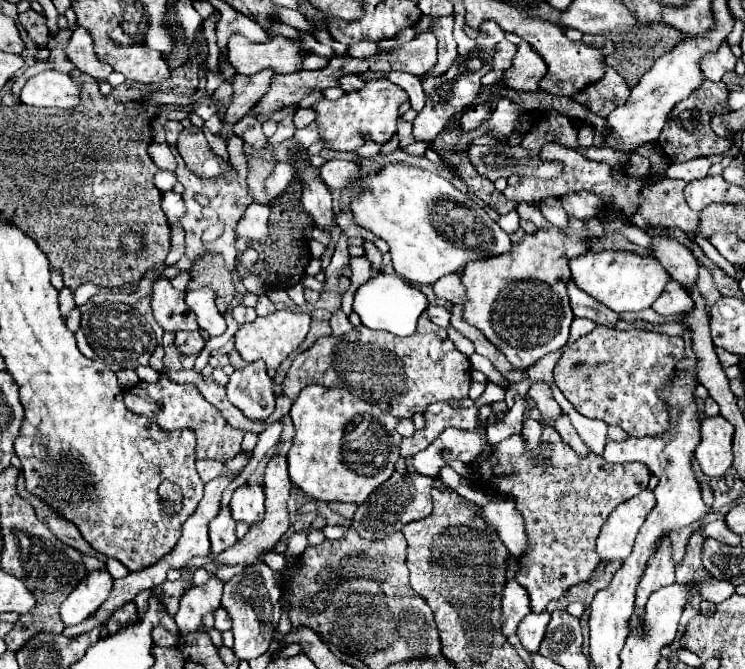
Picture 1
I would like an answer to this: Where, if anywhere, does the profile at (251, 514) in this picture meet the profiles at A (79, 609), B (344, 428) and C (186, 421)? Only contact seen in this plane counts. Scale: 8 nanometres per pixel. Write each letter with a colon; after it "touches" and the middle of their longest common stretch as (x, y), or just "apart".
A: apart
B: apart
C: apart

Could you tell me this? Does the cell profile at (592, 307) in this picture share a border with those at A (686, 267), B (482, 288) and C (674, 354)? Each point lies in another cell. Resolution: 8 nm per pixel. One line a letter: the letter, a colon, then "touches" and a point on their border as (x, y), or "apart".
A: apart
B: touches (569, 300)
C: touches (607, 327)

